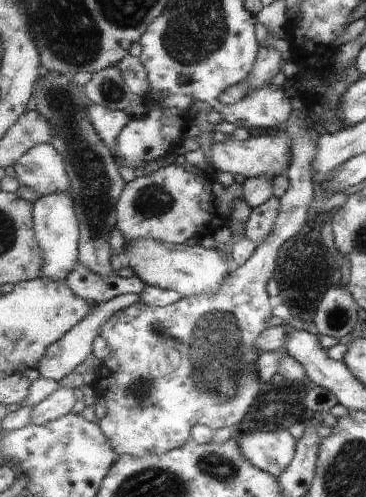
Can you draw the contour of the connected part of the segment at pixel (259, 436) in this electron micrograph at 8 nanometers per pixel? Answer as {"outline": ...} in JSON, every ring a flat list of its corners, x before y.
{"outline":[[284,428,252,431,237,441,252,465,274,477,280,477,292,465,299,443]]}

